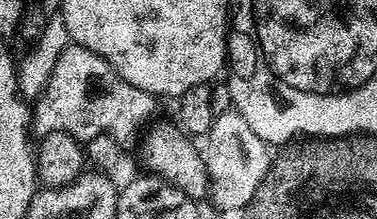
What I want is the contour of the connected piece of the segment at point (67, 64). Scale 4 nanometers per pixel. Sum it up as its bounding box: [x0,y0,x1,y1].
[31,42,157,150]

